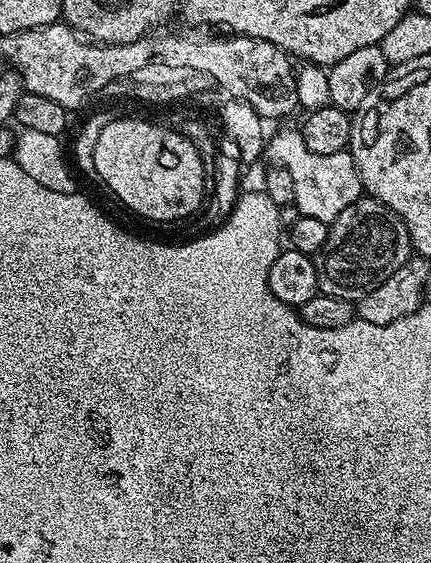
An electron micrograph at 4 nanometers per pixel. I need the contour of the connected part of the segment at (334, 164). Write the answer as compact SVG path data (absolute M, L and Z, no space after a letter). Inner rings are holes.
M301 130L278 131L269 136L269 154L279 155L281 166L292 173L292 181L296 188L296 197L293 203L298 207L301 216L316 217L316 221L324 221L326 224L334 222L348 205L363 198L360 173L356 169L356 161L350 156L349 150L340 153L312 153L304 145L304 137Z

